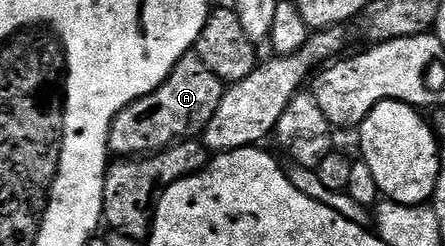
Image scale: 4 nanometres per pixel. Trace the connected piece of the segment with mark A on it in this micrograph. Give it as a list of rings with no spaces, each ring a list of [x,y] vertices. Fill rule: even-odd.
[[[190,53],[180,59],[175,69],[151,93],[139,97],[117,114],[109,130],[109,150],[117,157],[145,157],[150,153],[165,150],[175,143],[200,136],[205,130],[207,121],[215,117],[219,101],[223,101],[226,84],[203,61]]]

